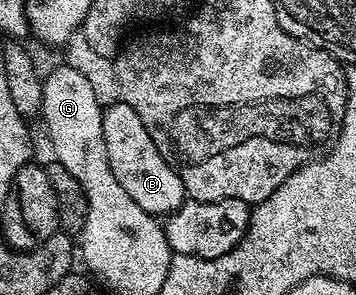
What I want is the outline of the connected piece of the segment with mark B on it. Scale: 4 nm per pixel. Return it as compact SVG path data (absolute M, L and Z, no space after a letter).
M117 100L103 110L103 130L105 131L105 151L109 155L109 167L113 167L113 175L117 175L117 183L129 191L129 199L137 203L137 207L152 215L170 215L183 204L185 194L183 184L169 167L169 163L157 151L157 143L145 131L145 123L141 123L141 115L129 107L129 103Z

